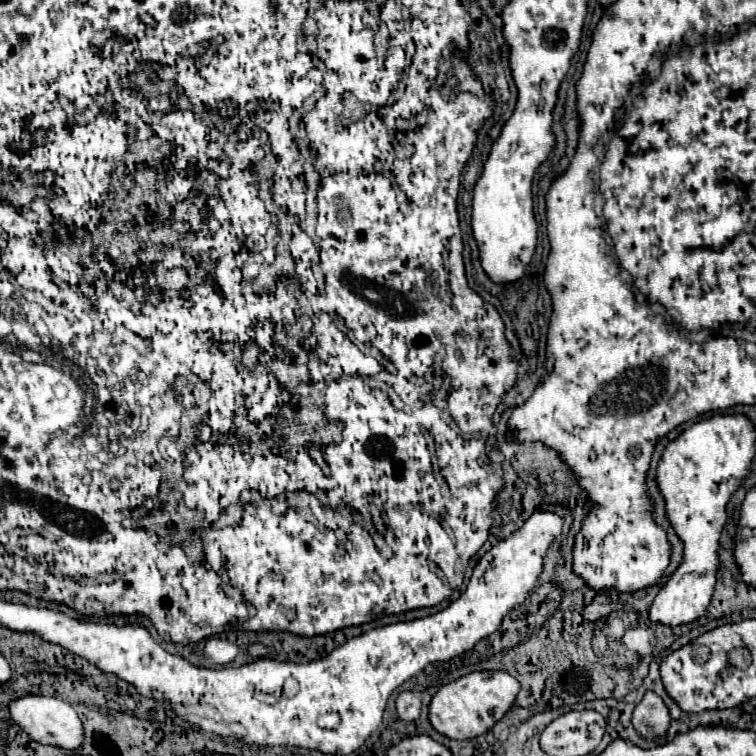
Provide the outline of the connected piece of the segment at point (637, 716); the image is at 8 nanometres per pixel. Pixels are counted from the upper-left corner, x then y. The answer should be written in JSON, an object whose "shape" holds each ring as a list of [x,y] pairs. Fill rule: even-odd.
{"shape":[[[645,692],[643,700],[635,706],[631,718],[635,730],[645,740],[657,740],[663,736],[671,724],[669,708],[655,692]]]}

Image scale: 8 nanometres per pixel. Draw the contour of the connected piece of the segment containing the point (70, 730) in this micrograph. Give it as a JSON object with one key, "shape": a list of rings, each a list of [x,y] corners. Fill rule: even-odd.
{"shape":[[[25,696],[25,698],[13,700],[9,704],[9,710],[11,710],[13,722],[39,744],[57,746],[57,748],[63,748],[63,750],[77,750],[77,748],[81,748],[81,744],[85,740],[83,722],[79,720],[73,706],[65,700],[47,698],[47,696]]]}

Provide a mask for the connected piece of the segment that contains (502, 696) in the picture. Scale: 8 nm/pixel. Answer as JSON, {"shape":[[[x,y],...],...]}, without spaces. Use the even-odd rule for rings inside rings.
{"shape":[[[471,672],[461,676],[455,682],[445,684],[429,704],[429,722],[439,734],[445,734],[453,740],[477,738],[493,728],[495,722],[503,718],[503,714],[513,706],[519,694],[519,680],[507,672]]]}

